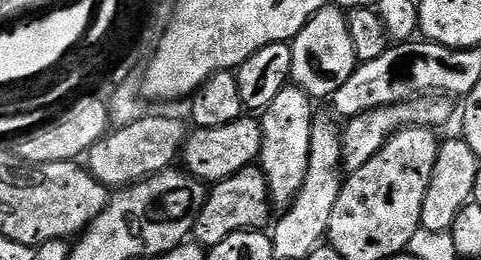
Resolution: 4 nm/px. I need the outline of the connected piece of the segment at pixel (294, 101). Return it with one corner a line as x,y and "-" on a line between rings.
288,85
261,112
263,140
257,163
269,185
271,202
279,209
290,207
297,193
301,193
301,185
305,185
305,173
309,169
309,141
313,137
315,120
311,106
311,96
297,86

